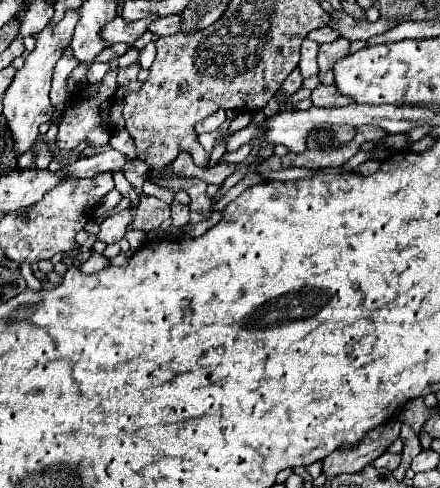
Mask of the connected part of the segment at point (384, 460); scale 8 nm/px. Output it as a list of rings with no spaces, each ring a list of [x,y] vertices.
[[[385,452],[385,454],[381,454],[381,456],[373,462],[373,466],[375,466],[375,468],[395,470],[395,468],[399,466],[399,462],[401,462],[401,454],[391,454],[391,452]]]

